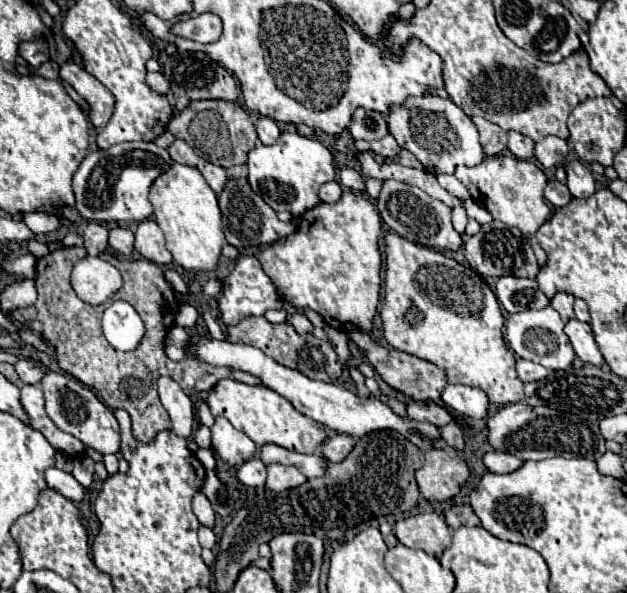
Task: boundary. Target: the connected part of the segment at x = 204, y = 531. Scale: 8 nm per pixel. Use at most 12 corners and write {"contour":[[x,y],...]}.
{"contour":[[210,526],[198,528],[202,548],[214,548],[214,532]]}

